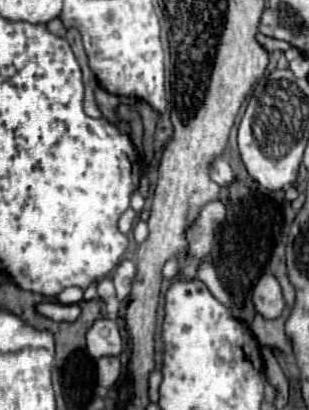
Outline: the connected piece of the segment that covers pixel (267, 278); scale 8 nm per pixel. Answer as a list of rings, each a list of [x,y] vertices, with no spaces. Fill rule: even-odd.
[[[264,273],[260,277],[260,281],[256,283],[256,287],[252,291],[252,303],[264,319],[280,317],[280,313],[284,309],[284,297],[282,297],[280,283],[276,281],[276,277],[272,273]]]

